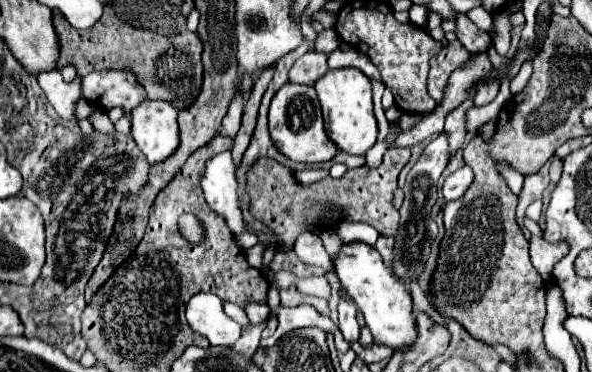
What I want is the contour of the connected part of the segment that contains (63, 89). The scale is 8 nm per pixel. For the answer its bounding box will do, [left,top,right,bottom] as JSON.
[37,71,83,121]

